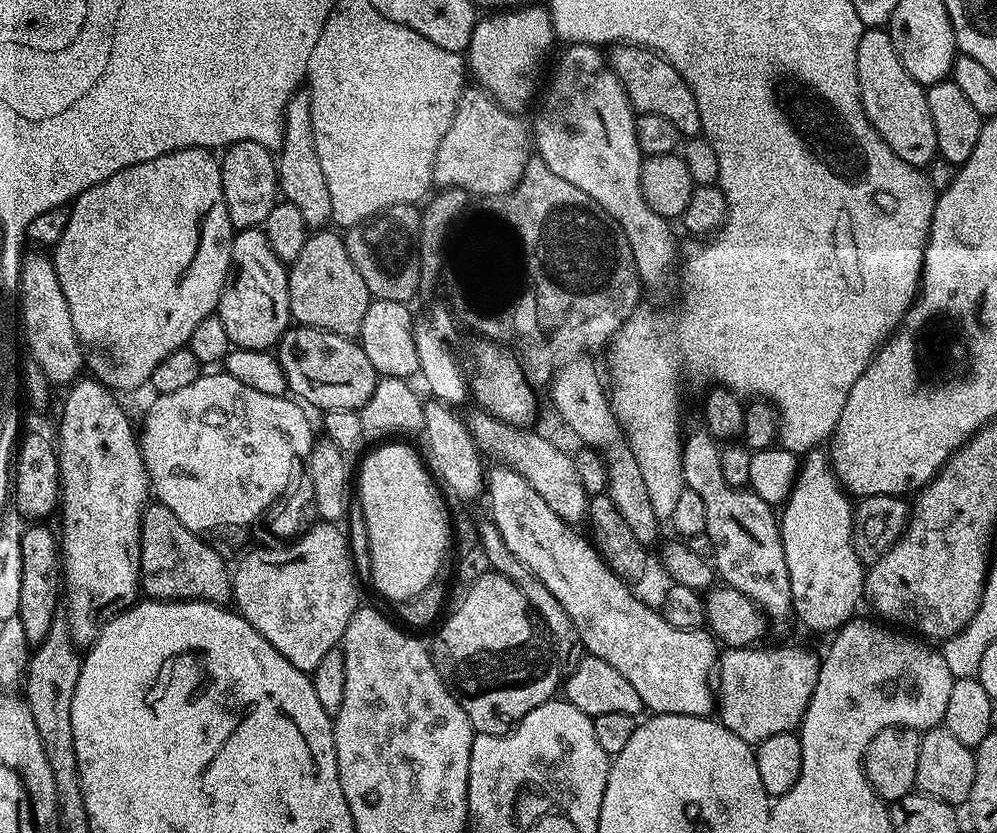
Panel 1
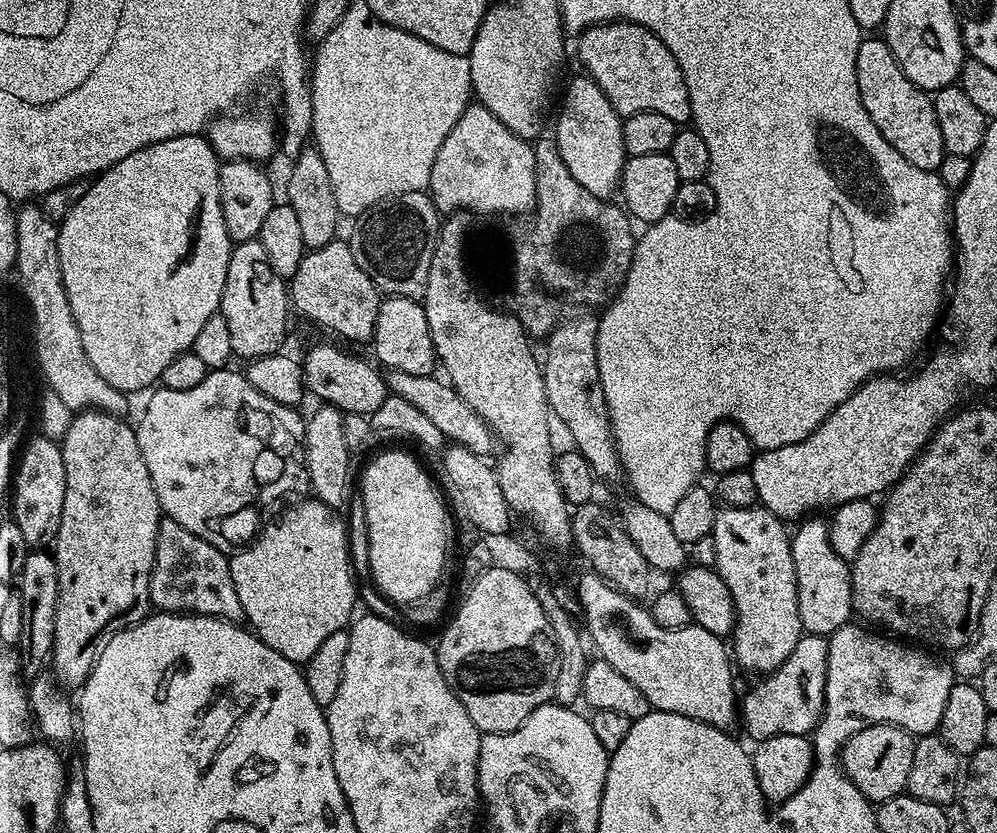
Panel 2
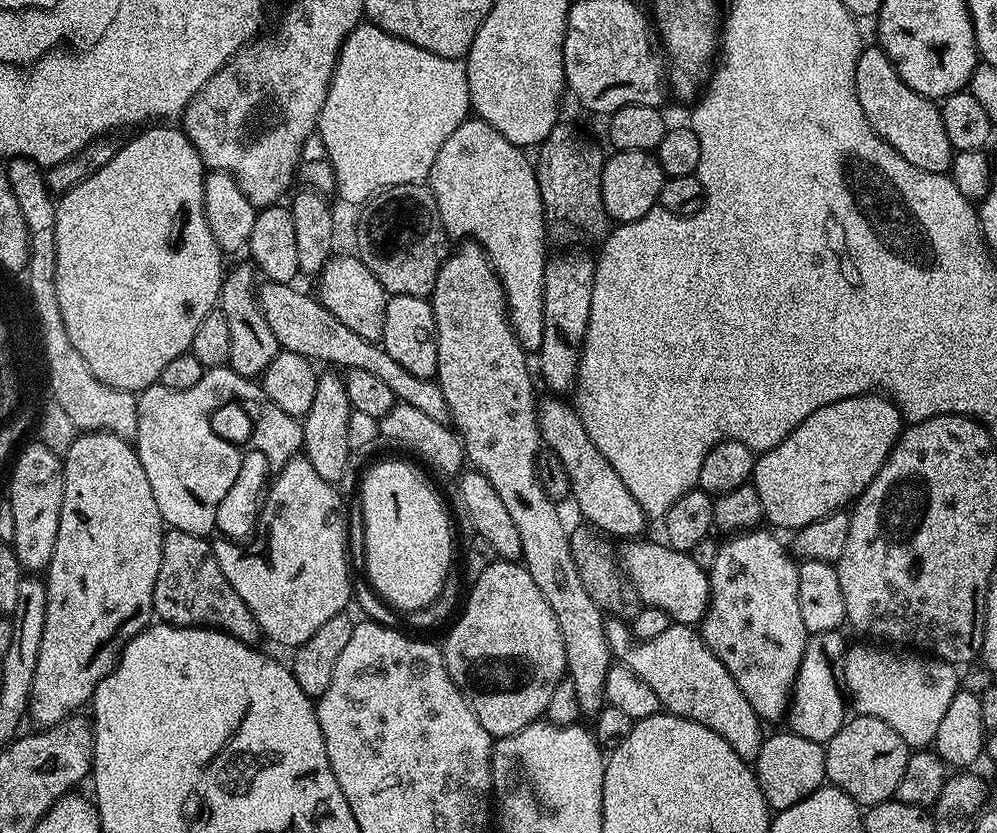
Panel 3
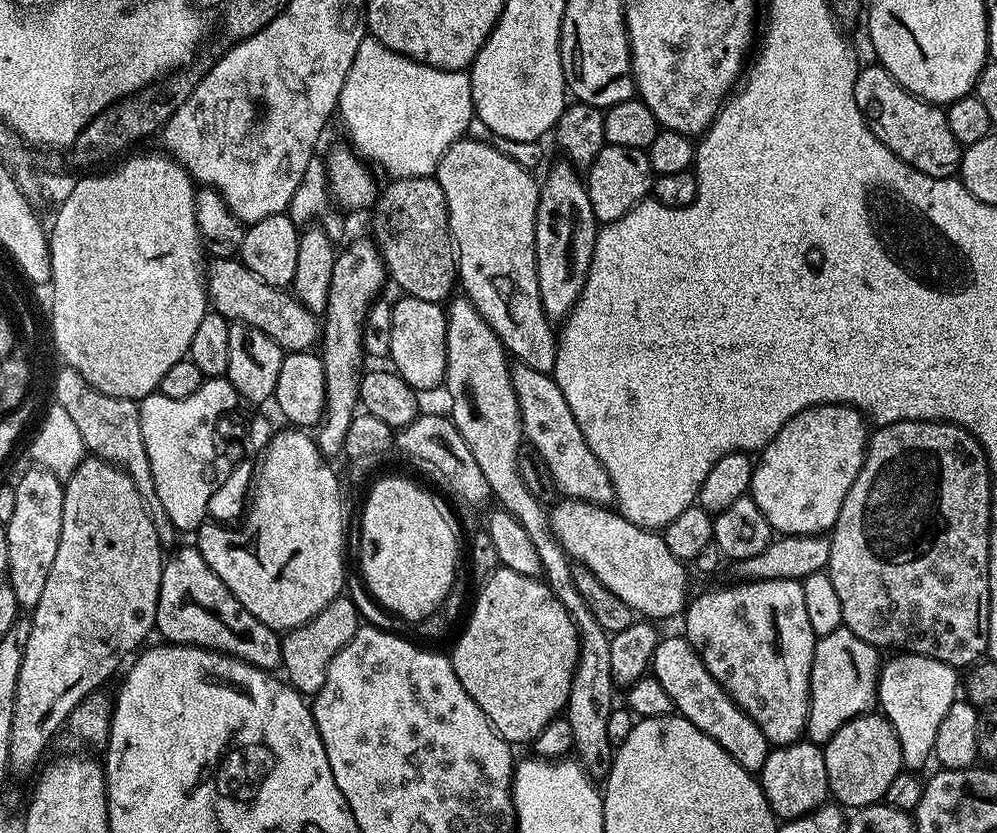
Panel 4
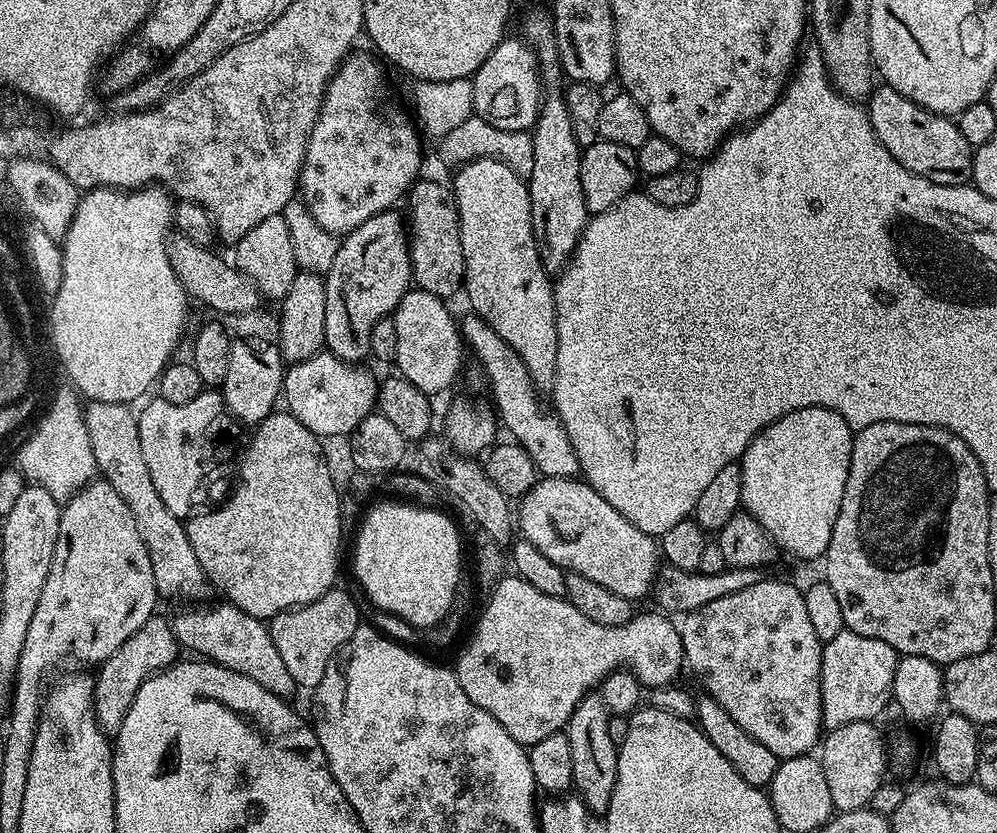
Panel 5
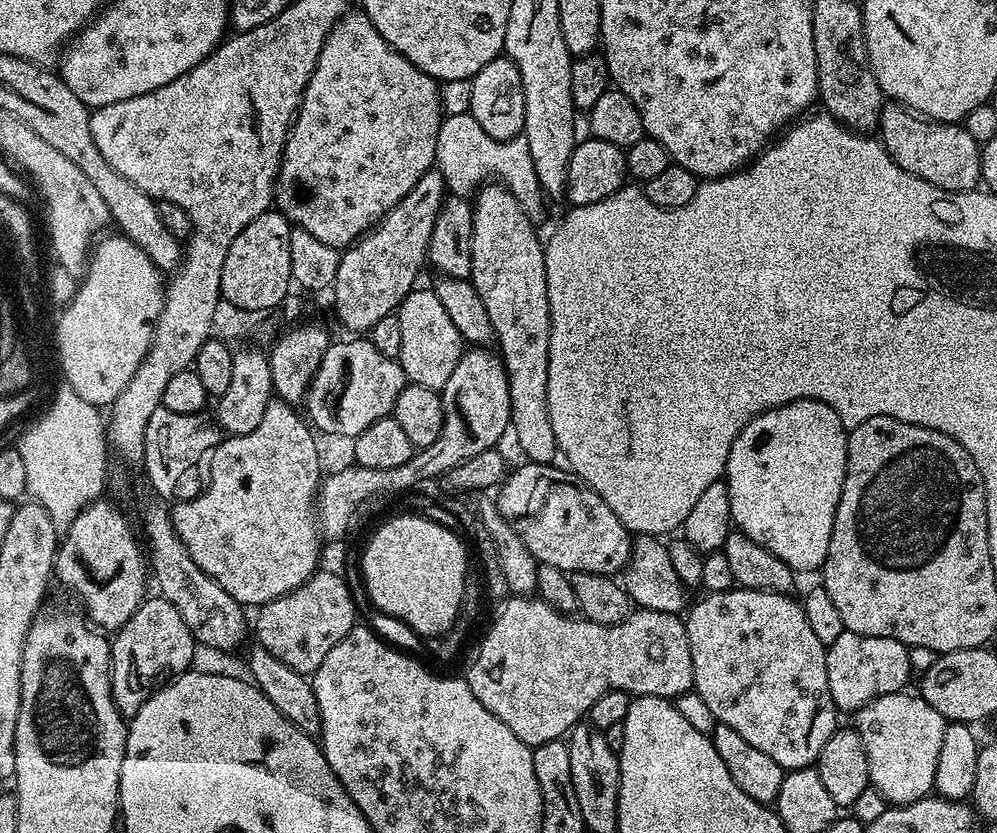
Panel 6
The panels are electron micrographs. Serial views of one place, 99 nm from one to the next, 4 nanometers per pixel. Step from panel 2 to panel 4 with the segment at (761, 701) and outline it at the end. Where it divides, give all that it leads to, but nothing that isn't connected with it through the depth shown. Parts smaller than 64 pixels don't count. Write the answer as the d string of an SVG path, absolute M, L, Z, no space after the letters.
M841 627L819 637L814 650L814 662L810 670L810 694L808 695L807 739L813 744L825 745L846 722L859 716L867 716L877 707L876 687L880 681L881 653L870 642L862 642L858 634Z

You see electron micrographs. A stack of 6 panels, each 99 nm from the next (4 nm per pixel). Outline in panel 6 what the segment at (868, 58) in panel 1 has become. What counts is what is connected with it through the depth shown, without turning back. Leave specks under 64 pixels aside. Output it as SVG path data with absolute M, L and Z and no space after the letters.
M895 102L885 103L880 115L878 139L888 152L888 157L902 170L951 192L971 192L981 183L981 145L966 134L959 124L933 122Z

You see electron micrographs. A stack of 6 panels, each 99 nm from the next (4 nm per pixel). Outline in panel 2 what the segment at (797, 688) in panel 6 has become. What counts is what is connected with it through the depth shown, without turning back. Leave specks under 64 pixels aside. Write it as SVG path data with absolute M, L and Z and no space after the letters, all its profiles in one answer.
M721 507L711 535L716 551L715 571L720 573L736 607L736 625L730 633L730 652L735 663L756 674L771 674L798 646L802 629L798 614L796 571L792 542L785 521L769 508Z

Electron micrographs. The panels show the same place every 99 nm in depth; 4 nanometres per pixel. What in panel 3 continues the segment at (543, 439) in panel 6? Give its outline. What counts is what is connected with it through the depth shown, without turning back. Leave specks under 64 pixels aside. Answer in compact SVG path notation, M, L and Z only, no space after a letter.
M479 118L463 120L442 142L442 150L438 150L438 158L434 158L434 166L427 178L427 185L432 189L434 202L438 206L438 214L442 226L453 241L460 242L467 238L484 249L492 271L504 288L504 302L508 309L508 321L512 323L518 342L529 354L539 353L542 346L542 330L544 329L544 203L538 186L536 169L533 161L527 160L525 149L512 145L494 128Z

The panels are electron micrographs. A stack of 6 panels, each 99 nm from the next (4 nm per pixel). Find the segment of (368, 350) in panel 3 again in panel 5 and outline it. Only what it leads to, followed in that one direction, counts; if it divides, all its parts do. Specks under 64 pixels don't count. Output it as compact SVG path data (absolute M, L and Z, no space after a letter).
M179 234L168 241L168 257L170 266L174 266L174 274L178 274L178 282L182 282L185 292L193 301L205 304L212 312L221 312L224 316L240 316L243 312L252 312L262 303L262 297L256 291L256 285L236 267L235 263L223 260L212 253L211 247L196 244L190 238Z

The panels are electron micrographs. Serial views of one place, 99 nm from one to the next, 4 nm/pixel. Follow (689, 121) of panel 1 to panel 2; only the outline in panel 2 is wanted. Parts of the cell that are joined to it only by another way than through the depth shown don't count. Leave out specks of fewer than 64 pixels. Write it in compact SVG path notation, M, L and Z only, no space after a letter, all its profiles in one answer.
M613 20L607 24L595 24L579 33L580 64L586 75L606 94L606 98L614 106L621 117L633 116L639 112L666 114L677 126L684 126L691 121L690 94L686 86L684 72L678 66L674 54L666 50L662 38L646 30L641 24L632 24L628 20Z

